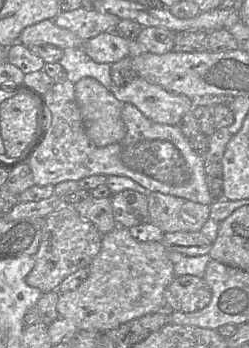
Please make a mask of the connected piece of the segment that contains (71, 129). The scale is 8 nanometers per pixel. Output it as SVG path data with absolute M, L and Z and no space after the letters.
M68 79L55 82L44 94L51 112L51 124L44 141L29 161L35 185L55 186L92 175L117 175L131 178L149 192L161 192L208 206L215 201L206 179L204 156L192 149L189 138L177 125L153 122L136 106L125 103L122 109L125 137L117 143L99 147L86 134L74 85Z

